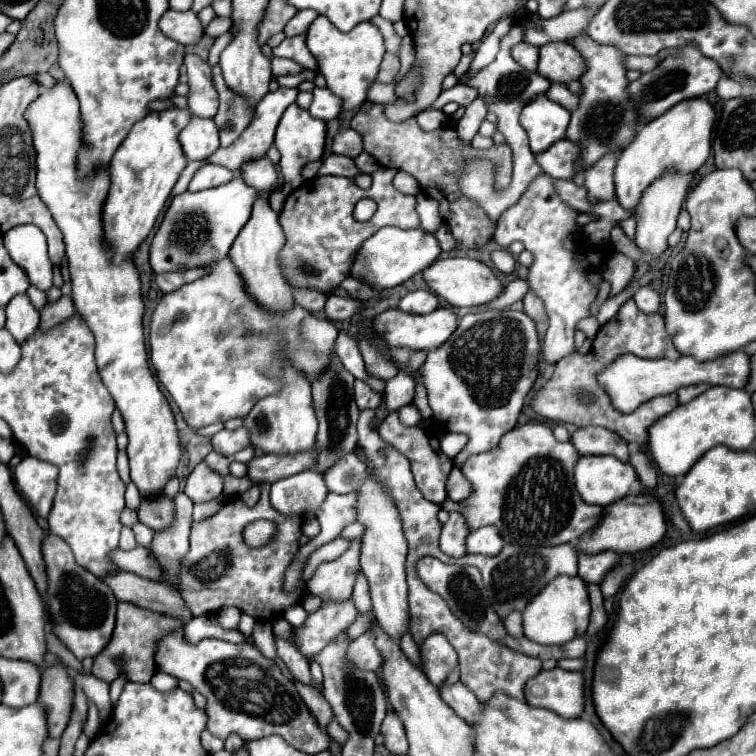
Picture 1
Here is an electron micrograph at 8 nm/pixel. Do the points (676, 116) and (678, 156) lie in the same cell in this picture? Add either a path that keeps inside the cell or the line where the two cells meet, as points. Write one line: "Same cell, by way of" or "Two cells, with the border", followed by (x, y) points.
Same cell, by way of (673, 136)

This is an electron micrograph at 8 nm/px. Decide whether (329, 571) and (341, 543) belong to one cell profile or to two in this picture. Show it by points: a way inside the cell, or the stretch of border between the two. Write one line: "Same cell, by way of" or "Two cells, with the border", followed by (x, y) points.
Two cells, with the border (304, 584), (308, 583), (308, 580), (314, 575), (320, 564), (339, 558), (348, 549), (350, 541)

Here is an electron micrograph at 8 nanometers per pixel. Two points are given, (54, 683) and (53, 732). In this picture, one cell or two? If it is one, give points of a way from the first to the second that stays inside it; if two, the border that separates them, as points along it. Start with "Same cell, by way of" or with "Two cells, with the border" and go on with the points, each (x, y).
Same cell, by way of (59, 728)

